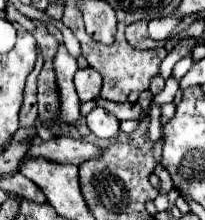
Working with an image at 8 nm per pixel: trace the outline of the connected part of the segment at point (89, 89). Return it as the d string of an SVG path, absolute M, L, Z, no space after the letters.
M92 67L86 69L78 69L74 75L74 85L76 85L76 93L80 97L82 103L92 101L100 95L100 87L102 87L102 79L100 73Z

